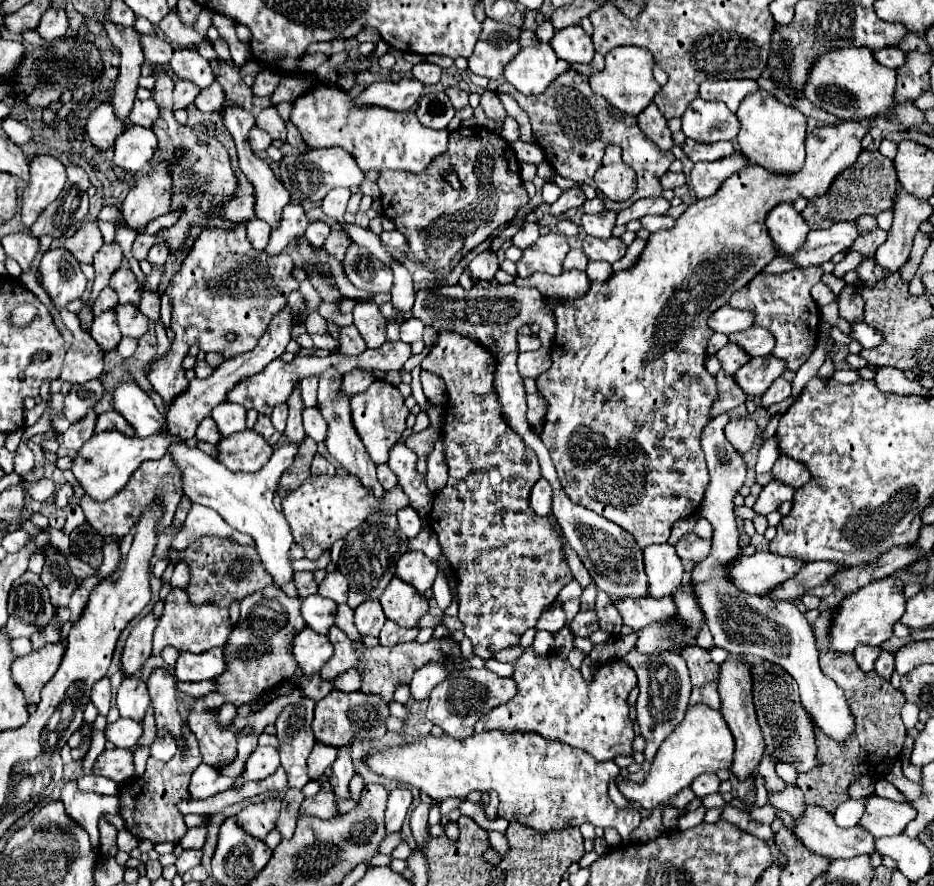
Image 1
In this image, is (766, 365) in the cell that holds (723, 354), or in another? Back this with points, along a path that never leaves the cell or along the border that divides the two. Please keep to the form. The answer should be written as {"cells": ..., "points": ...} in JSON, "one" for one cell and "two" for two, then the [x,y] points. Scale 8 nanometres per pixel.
{"cells":"two","points":[[734,375],[735,372],[737,372],[739,368],[742,368],[745,364],[747,364],[747,362],[749,362],[749,360],[751,360],[752,357]]}

